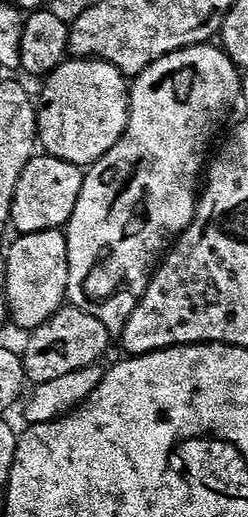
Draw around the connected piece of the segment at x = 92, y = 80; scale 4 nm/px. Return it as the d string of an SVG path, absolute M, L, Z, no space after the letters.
M68 59L60 69L46 78L43 89L43 105L38 106L39 135L38 144L43 145L50 156L65 159L80 167L90 167L100 161L121 139L127 126L127 116L131 110L129 81L117 67L94 59Z

